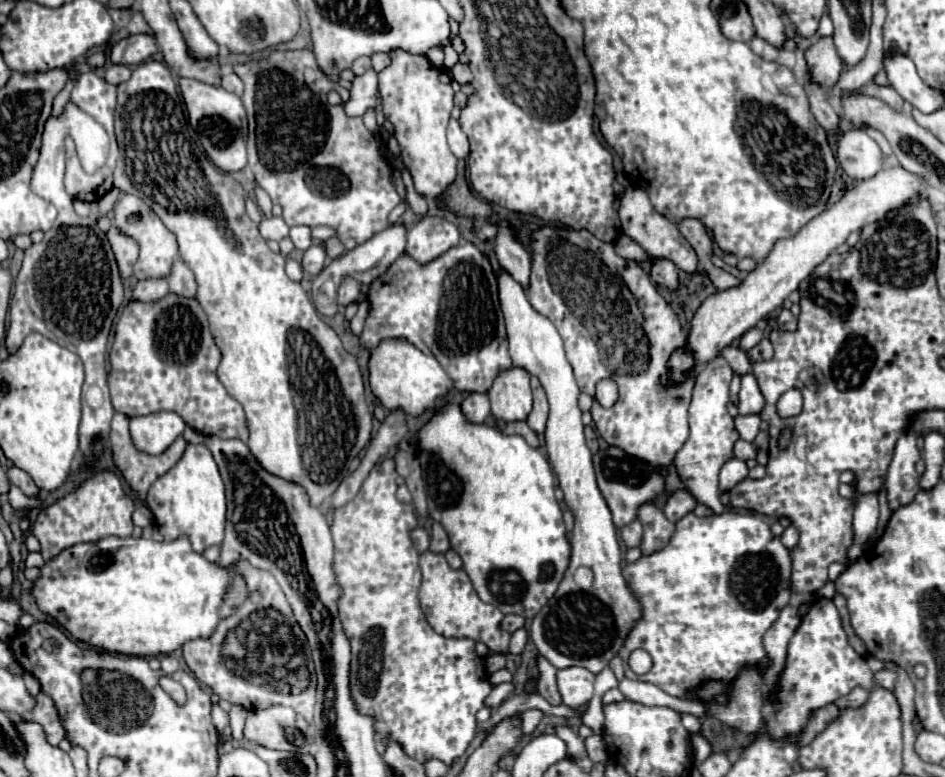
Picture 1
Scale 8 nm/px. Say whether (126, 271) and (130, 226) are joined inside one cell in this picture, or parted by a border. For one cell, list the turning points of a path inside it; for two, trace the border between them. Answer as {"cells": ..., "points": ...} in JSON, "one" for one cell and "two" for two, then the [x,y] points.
{"cells":"two","points":[[110,224],[115,225],[121,231],[121,234],[136,240],[139,245],[139,255],[137,263],[134,265],[133,278]]}

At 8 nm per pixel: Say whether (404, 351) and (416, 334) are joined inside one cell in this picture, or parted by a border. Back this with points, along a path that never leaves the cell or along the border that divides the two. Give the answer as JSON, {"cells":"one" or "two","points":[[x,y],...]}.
{"cells":"two","points":[[369,350],[379,345],[379,342],[384,341],[384,339],[406,338],[406,341],[414,344],[424,353],[431,353],[445,369],[451,380]]}

